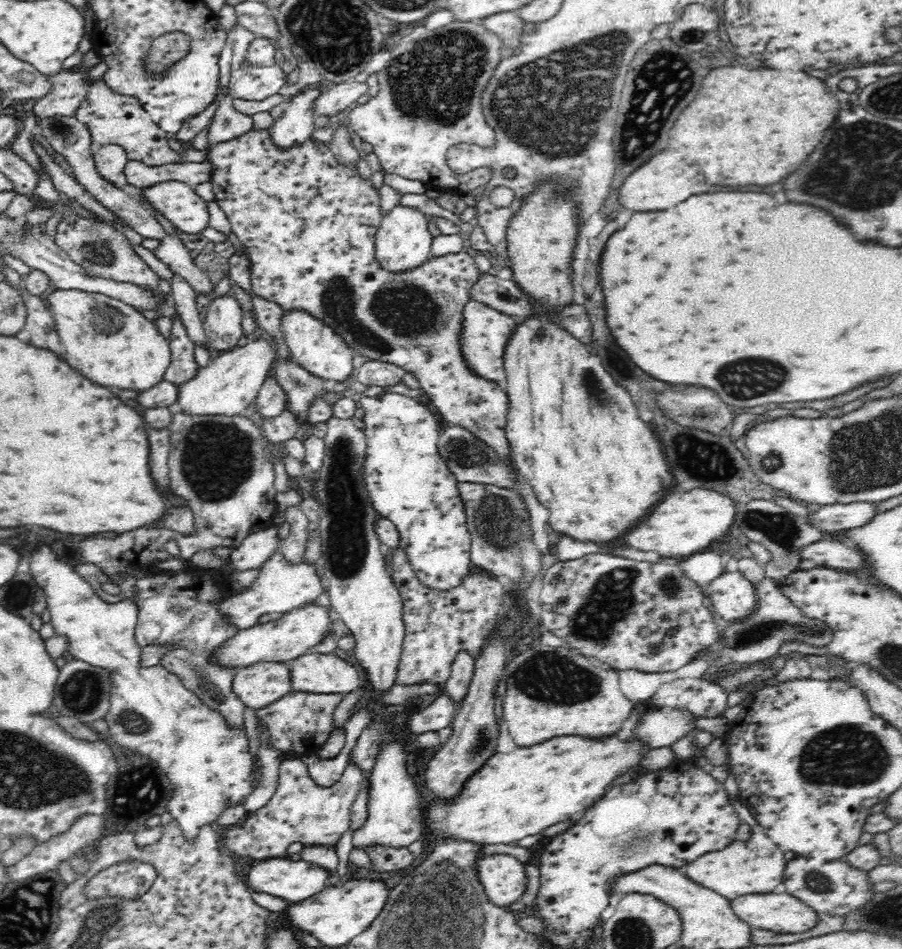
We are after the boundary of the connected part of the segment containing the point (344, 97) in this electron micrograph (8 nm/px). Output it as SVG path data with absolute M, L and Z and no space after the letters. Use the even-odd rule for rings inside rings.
M346 81L333 85L322 92L322 96L314 104L314 114L317 116L334 116L344 113L355 106L356 100L364 94L368 94L370 84L368 82Z

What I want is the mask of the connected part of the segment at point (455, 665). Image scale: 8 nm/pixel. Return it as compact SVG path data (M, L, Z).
M460 649L451 664L451 673L442 692L452 695L456 701L466 698L475 669L475 658L468 649Z

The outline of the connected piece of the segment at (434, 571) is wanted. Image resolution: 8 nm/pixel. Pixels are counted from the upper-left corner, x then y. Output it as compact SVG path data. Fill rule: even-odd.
M378 385L369 386L367 390L364 390L364 392L360 394L358 406L364 408L365 412L363 421L366 425L365 432L369 442L368 448L366 448L368 458L366 458L366 478L364 478L364 482L366 487L368 487L368 491L370 491L370 499L374 501L374 507L376 507L376 510L378 510L378 513L380 513L382 517L390 519L392 523L398 527L398 531L400 531L400 548L406 550L406 553L409 554L410 563L412 563L418 578L428 586L438 587L438 589L451 589L459 582L462 582L462 579L466 578L466 574L470 574L472 570L470 554L471 535L467 527L468 518L465 515L465 506L457 489L457 480L455 479L454 473L439 455L437 442L441 432L434 414L428 410L426 405L414 400L414 398L410 398L410 396L406 396L406 394L400 394L400 392L388 392L388 390L384 390L384 387Z

